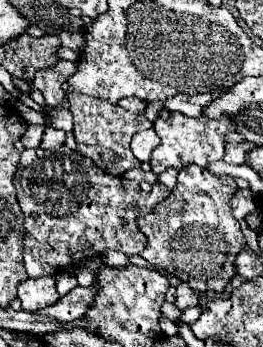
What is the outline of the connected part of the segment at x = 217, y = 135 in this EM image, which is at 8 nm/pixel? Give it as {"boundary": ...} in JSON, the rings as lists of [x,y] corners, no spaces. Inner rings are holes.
{"boundary":[[[173,111],[167,119],[157,119],[153,123],[153,129],[159,135],[161,143],[153,149],[149,163],[151,163],[151,171],[159,175],[167,167],[181,169],[181,167],[187,167],[191,163],[207,165],[211,161],[223,159],[225,133],[227,131],[235,131],[235,125],[231,123],[229,115],[223,115],[221,119],[209,119],[205,115],[201,115],[201,117],[187,117],[187,115],[181,115],[177,111]]]}

